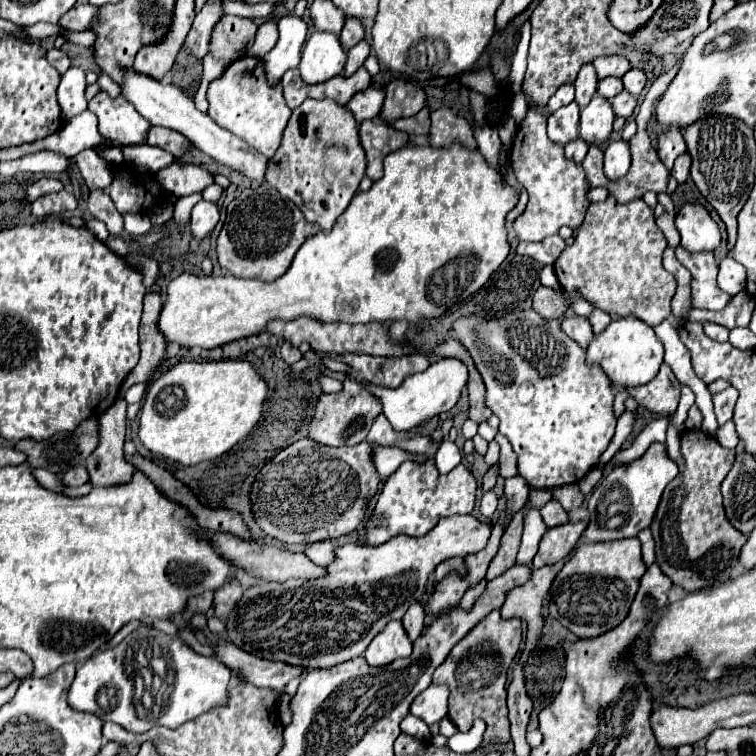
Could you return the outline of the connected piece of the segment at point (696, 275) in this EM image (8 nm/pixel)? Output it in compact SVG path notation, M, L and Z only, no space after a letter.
M682 247L676 249L678 261L692 273L692 305L700 309L720 311L732 296L724 293L718 283L718 265L712 253L686 253Z

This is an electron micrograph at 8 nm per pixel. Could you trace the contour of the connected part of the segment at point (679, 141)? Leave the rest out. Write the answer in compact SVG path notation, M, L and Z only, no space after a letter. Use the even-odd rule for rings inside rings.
M670 129L664 135L660 135L658 155L660 155L660 159L664 161L664 165L668 169L672 169L674 159L680 157L680 153L686 153L686 151L688 151L686 141L684 141L684 137L682 137L682 133L678 129Z

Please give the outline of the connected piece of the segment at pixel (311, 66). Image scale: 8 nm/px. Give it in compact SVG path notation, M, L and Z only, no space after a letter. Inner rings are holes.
M316 31L308 37L302 49L302 59L298 69L300 69L302 81L312 85L340 75L344 69L344 63L346 63L346 53L338 37L332 33Z

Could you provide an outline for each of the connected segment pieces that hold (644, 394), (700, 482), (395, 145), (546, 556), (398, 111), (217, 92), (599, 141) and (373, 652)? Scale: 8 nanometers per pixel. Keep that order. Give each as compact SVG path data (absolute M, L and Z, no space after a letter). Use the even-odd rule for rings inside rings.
M664 363L660 367L660 373L650 383L632 387L628 393L638 401L640 407L646 407L658 415L672 415L680 399L680 381L676 381L676 375Z
M700 431L682 433L680 451L686 459L686 471L666 487L664 509L656 511L650 525L656 541L656 563L686 591L714 587L730 579L746 535L736 531L726 519L720 485L734 465L734 449L722 447L714 437Z
M368 119L360 125L360 143L368 159L366 175L372 181L378 181L382 177L384 157L392 151L398 151L400 147L410 145L410 137L408 133L400 133L398 129L392 129L390 125L384 125L378 119Z
M586 521L566 523L566 525L558 525L558 527L548 529L540 541L540 549L534 557L532 567L536 569L536 567L552 565L552 563L564 559L574 549L574 545L578 543L584 529L586 529Z
M394 79L384 89L384 105L378 115L382 121L396 121L400 117L412 117L426 105L424 91L414 87L412 83L406 83L404 79Z
M244 55L238 61L230 63L222 77L212 79L208 85L208 115L218 121L222 127L238 135L252 149L264 157L272 157L282 141L282 131L290 119L290 109L284 101L280 81L272 85L264 75L264 61L252 55Z
M594 95L588 107L580 111L580 137L588 145L604 145L612 133L614 111L608 99Z
M390 621L384 627L384 631L372 639L372 643L364 653L364 659L372 667L382 667L410 655L412 655L412 641L408 639L402 623Z

